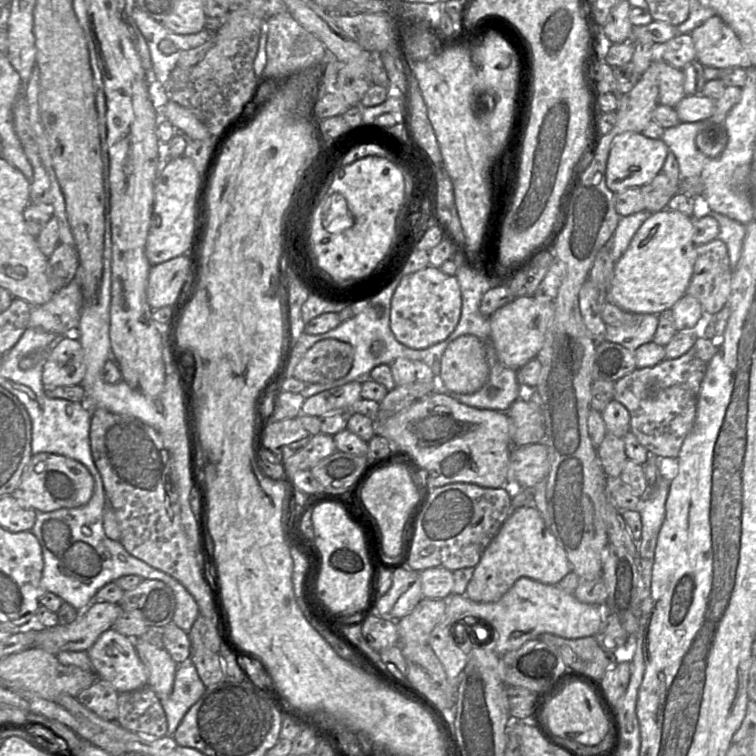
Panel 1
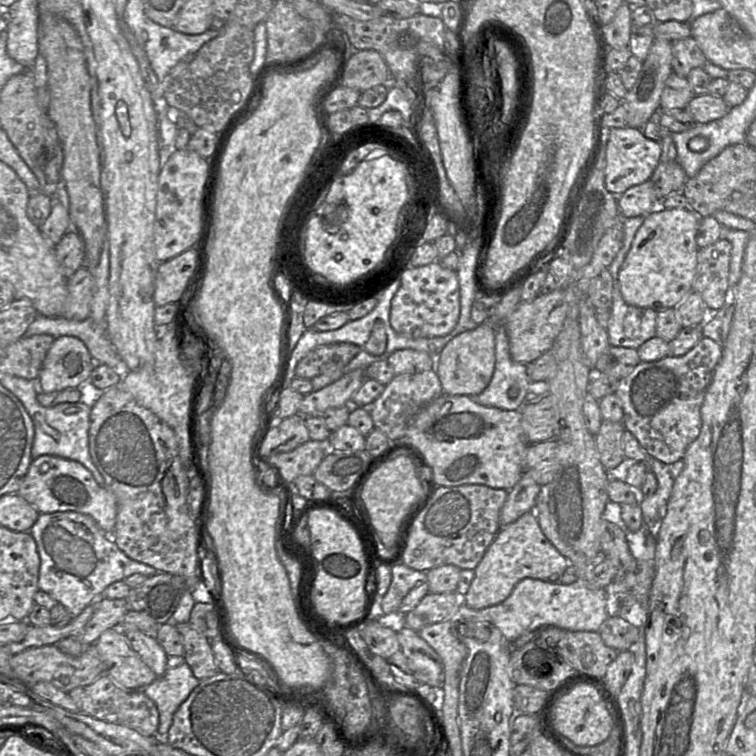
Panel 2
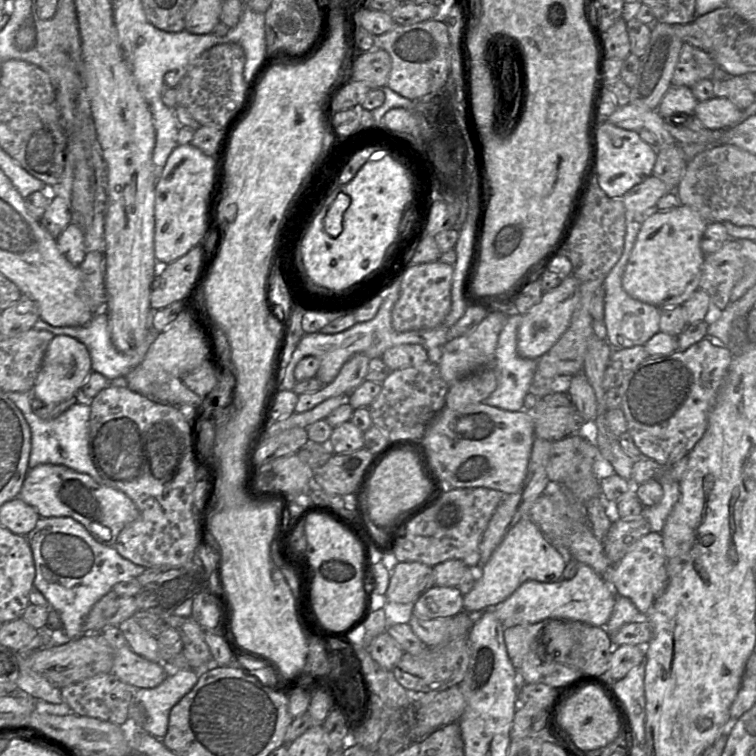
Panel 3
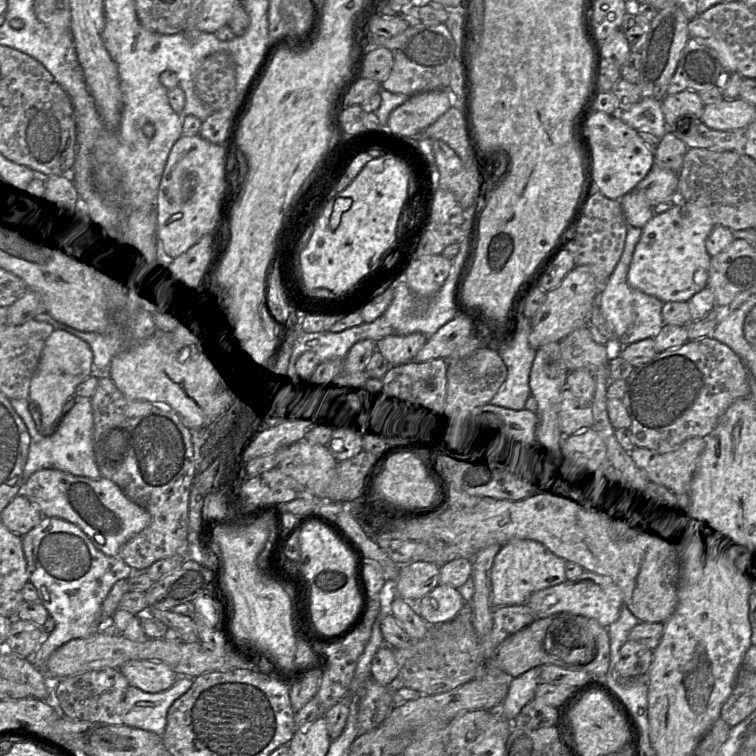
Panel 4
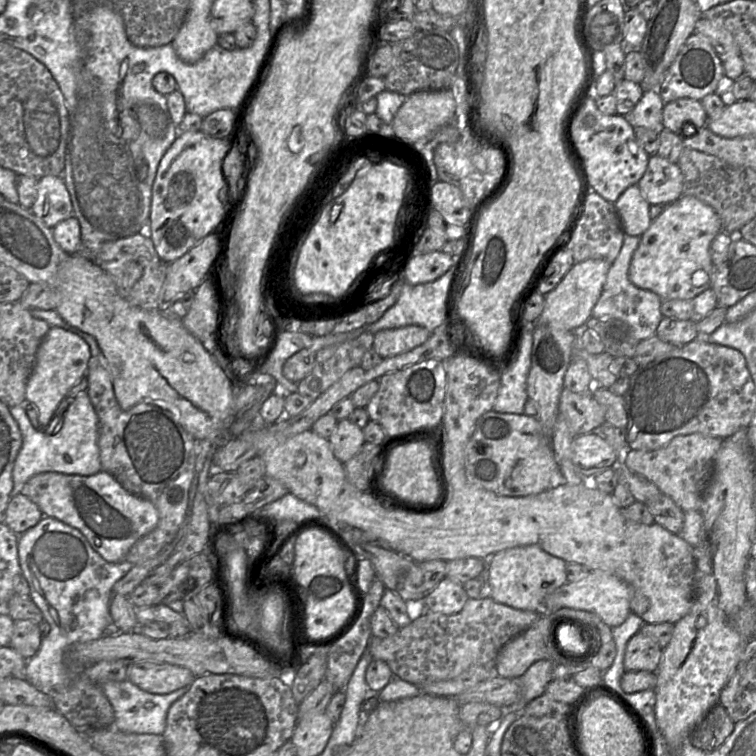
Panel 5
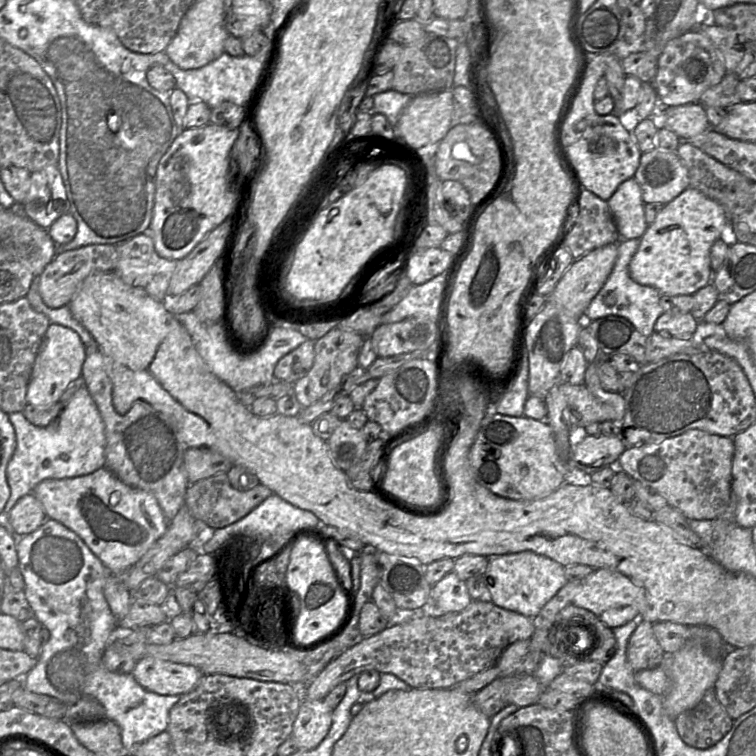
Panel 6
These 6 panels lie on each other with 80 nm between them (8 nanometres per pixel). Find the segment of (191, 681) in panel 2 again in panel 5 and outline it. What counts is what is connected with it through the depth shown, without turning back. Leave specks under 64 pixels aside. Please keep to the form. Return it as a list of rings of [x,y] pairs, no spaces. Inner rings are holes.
[[[128,679],[124,681],[107,681],[101,685],[101,688],[113,707],[115,729],[124,733],[163,735],[170,706],[190,689],[190,685],[169,694],[146,692]]]

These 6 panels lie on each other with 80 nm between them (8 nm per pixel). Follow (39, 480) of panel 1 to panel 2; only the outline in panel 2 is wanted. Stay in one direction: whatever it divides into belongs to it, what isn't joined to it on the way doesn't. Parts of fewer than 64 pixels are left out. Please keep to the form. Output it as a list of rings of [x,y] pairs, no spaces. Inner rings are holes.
[[[42,455],[33,459],[17,491],[40,514],[74,511],[91,516],[106,533],[113,533],[117,517],[117,500],[105,486],[99,485],[81,463],[59,456]]]

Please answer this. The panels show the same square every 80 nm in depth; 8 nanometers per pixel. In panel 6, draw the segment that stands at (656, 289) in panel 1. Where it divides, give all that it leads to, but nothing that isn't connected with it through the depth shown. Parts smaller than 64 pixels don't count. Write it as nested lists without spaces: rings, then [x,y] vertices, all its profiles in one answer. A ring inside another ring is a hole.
[[[688,187],[664,205],[640,238],[640,245],[629,264],[630,276],[635,282],[654,287],[664,295],[694,295],[712,283],[710,249],[726,231],[728,217],[723,207]]]

